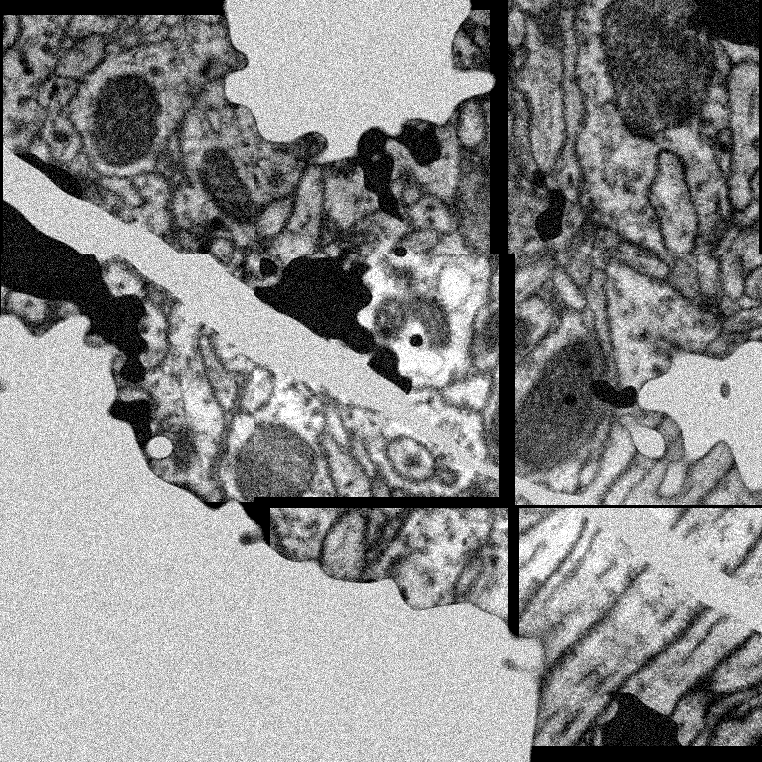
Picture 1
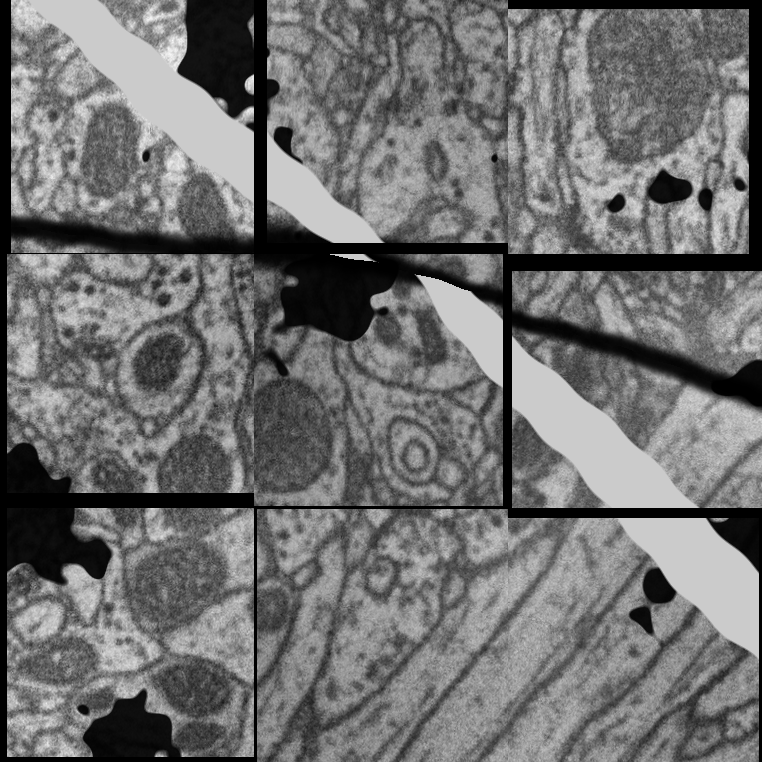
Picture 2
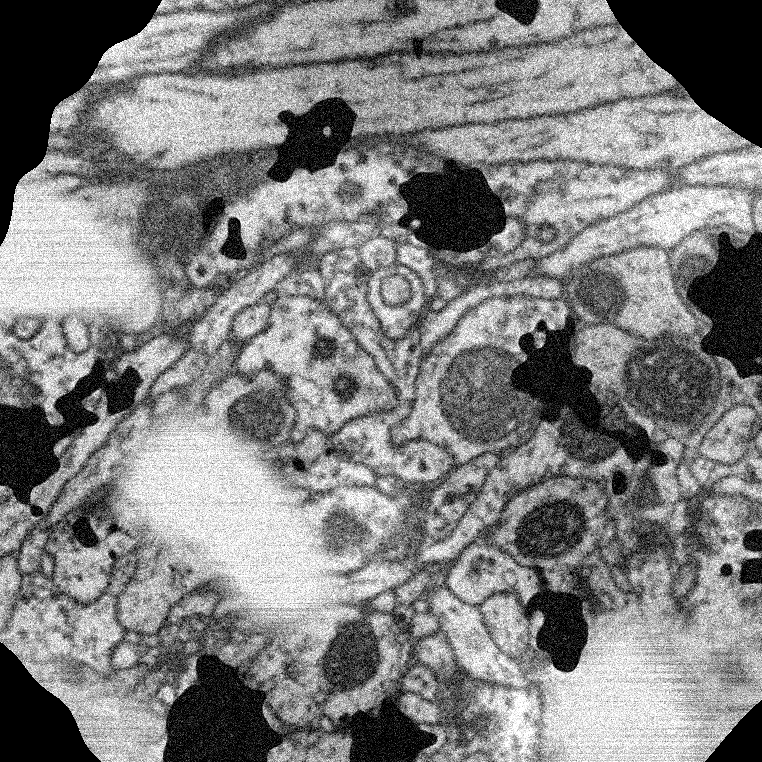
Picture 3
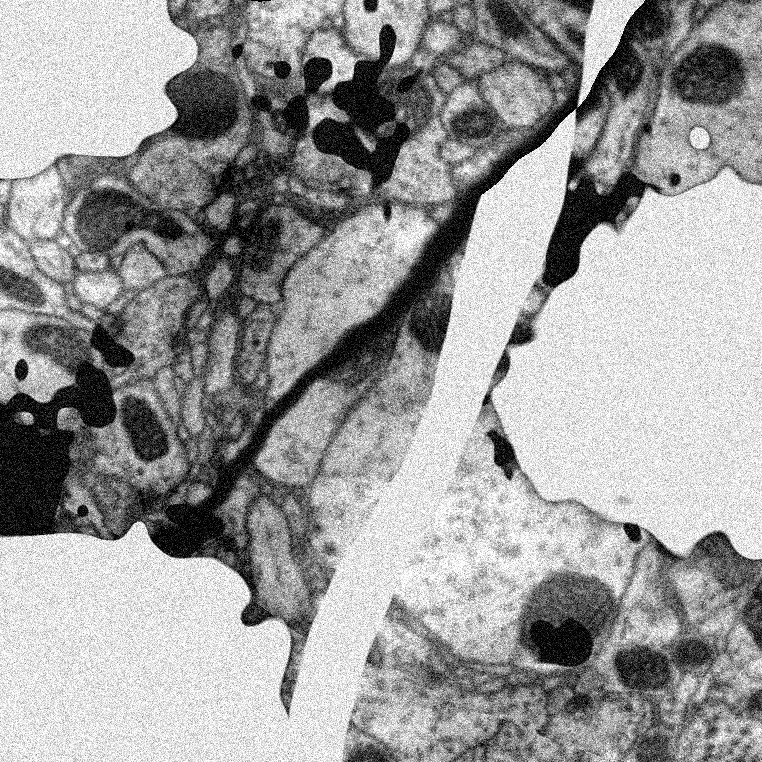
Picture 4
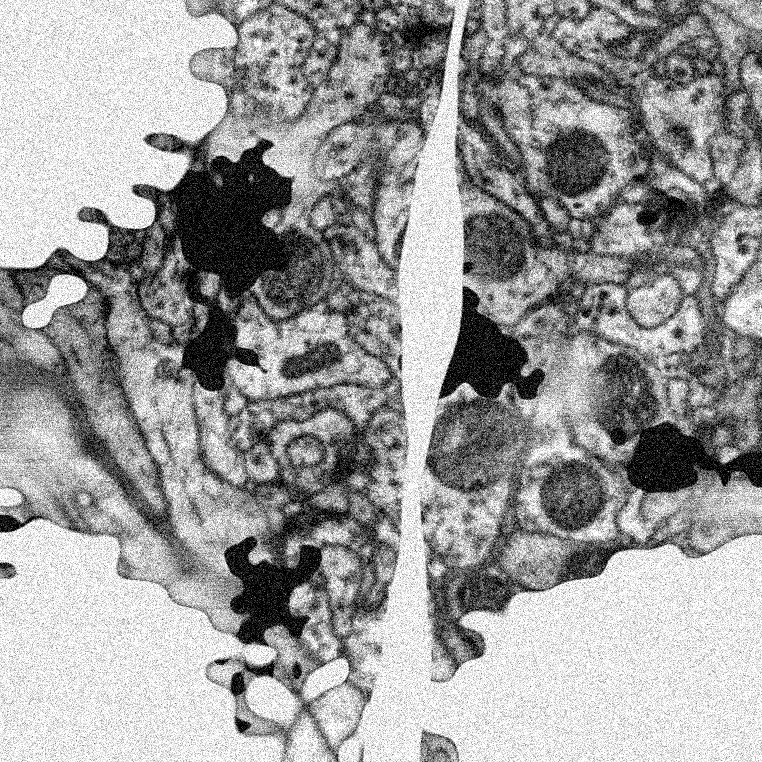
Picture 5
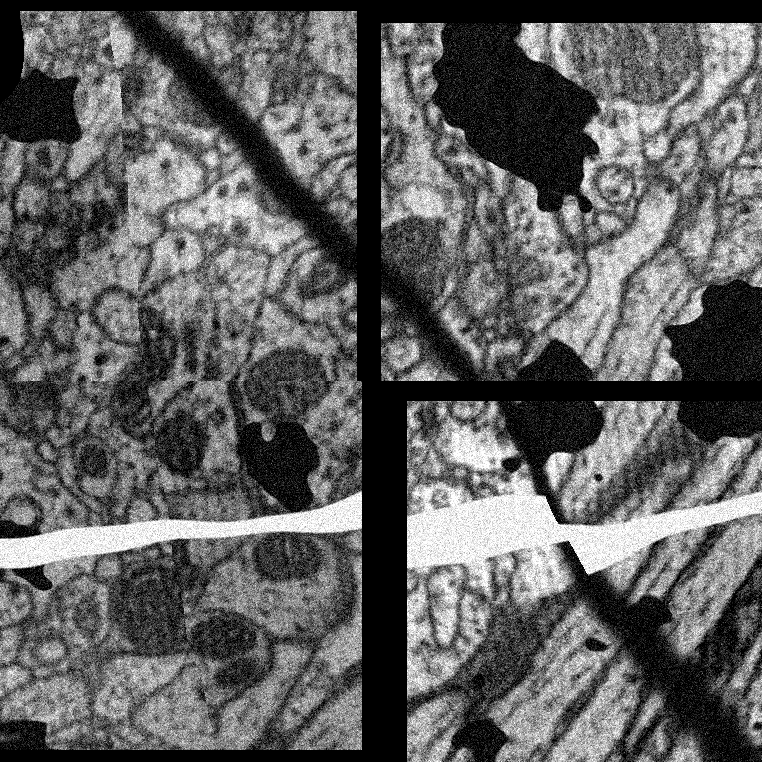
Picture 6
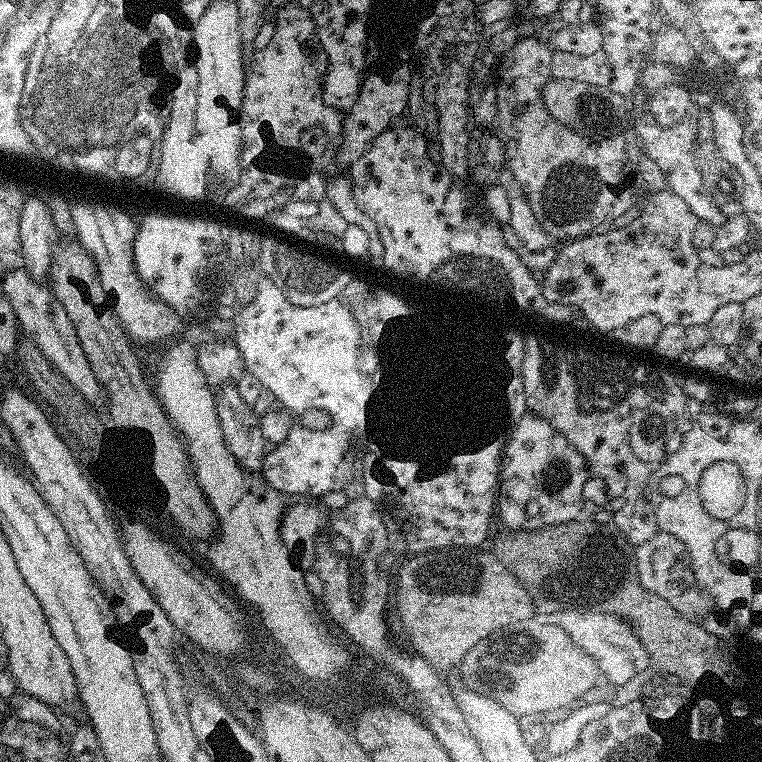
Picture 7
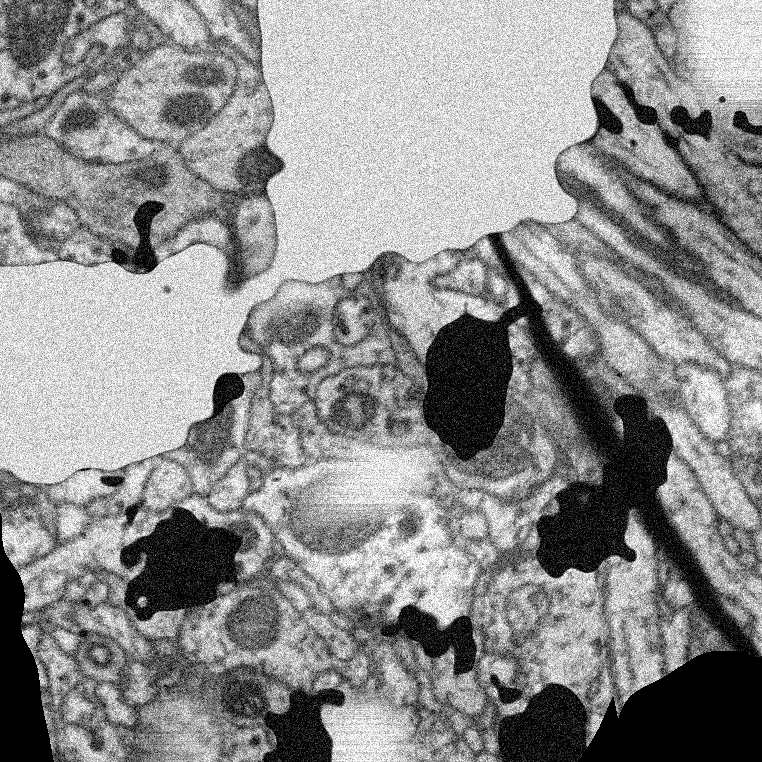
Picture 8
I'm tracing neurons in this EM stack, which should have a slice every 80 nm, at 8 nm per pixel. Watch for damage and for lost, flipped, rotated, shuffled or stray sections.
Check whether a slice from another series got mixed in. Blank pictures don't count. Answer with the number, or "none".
4

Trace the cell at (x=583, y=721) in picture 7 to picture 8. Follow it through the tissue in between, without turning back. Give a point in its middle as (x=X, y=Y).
(x=113, y=29)

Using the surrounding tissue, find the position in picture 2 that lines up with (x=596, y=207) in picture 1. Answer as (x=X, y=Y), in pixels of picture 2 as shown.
(x=584, y=240)

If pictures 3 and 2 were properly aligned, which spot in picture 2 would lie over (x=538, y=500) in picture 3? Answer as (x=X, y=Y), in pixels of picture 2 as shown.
(x=187, y=376)

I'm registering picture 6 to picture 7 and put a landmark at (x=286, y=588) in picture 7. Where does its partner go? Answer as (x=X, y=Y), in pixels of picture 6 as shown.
(x=519, y=609)

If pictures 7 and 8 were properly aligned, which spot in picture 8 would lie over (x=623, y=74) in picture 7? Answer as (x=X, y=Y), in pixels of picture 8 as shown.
(x=233, y=740)

